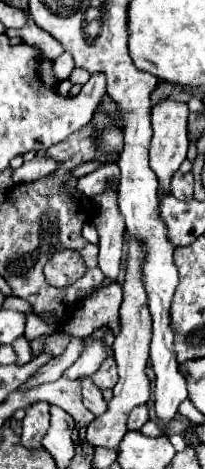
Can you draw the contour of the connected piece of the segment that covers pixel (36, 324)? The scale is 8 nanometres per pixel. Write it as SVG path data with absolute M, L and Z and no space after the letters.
M33 313L26 314L26 323L25 323L25 335L28 341L34 340L36 337L40 337L44 334L52 335L56 333L56 330L53 330L49 325L45 324L42 319Z

